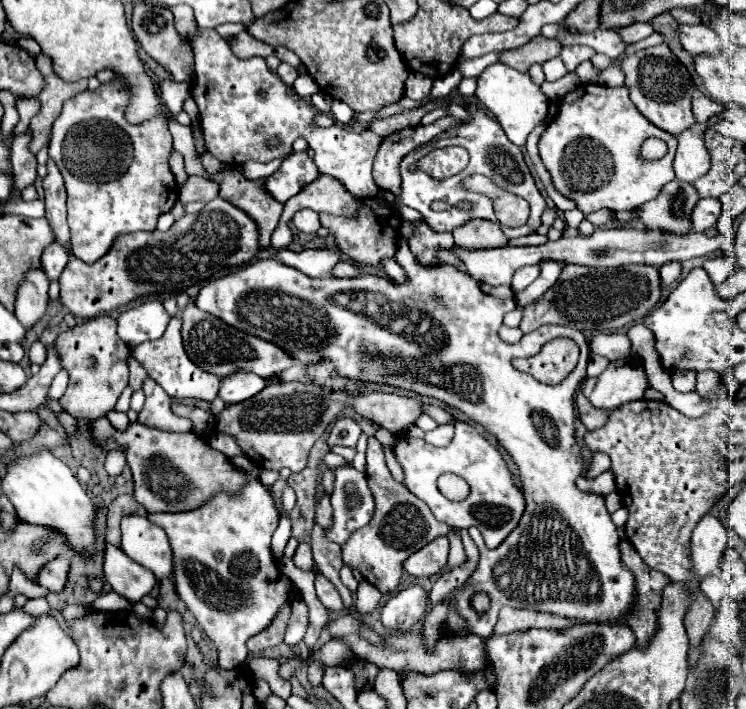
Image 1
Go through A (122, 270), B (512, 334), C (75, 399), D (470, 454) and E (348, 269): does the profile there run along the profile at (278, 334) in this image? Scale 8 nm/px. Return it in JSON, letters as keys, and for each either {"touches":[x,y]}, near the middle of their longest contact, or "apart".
{"A":{"touches":[246,263]},"B":{"touches":[506,341]},"C":"apart","D":{"touches":[513,528]},"E":{"touches":[343,277]}}

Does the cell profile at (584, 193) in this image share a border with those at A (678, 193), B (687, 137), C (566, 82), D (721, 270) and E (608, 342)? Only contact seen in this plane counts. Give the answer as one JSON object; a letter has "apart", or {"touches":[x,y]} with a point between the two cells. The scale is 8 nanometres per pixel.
{"A":{"touches":[656,195]},"B":{"touches":[674,156]},"C":{"touches":[569,91]},"D":"apart","E":"apart"}

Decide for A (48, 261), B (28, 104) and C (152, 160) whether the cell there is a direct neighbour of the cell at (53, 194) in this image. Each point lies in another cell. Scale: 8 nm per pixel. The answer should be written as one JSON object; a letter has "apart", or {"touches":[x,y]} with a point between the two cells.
{"A":{"touches":[62,245]},"B":"apart","C":{"touches":[66,201]}}

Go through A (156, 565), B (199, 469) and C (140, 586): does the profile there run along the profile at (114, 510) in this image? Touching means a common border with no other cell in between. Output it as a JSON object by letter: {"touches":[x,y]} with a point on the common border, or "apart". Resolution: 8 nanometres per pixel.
{"A":{"touches":[120,524]},"B":{"touches":[140,503]},"C":{"touches":[113,545]}}

